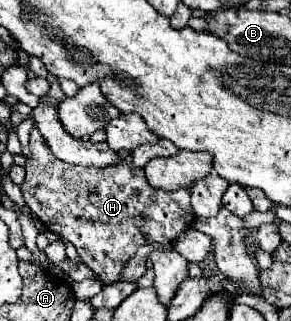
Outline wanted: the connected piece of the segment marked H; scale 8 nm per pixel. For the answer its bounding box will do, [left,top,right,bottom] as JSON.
[20,128,194,286]

